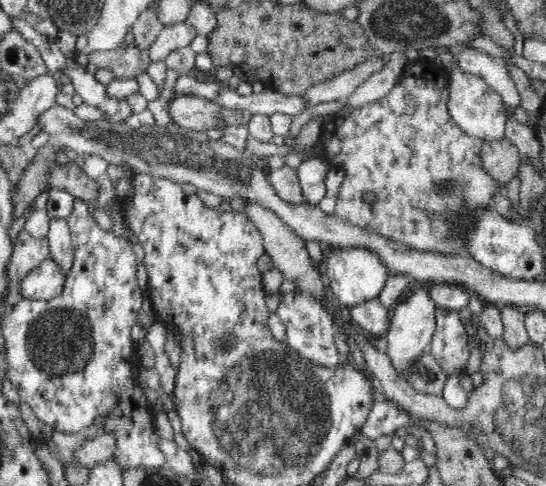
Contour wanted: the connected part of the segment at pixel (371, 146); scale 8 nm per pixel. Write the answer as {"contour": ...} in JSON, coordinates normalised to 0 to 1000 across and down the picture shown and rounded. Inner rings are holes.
{"contour":[[[766,121],[762,126],[749,126],[744,136],[744,152],[722,177],[712,193],[701,198],[690,206],[690,210],[668,214],[668,226],[654,226],[654,239],[658,251],[643,247],[643,243],[632,243],[626,237],[614,235],[610,239],[610,255],[599,255],[592,263],[592,276],[588,276],[588,292],[592,292],[592,305],[595,305],[595,317],[599,329],[606,337],[617,337],[628,346],[628,379],[625,379],[621,403],[617,403],[614,442],[625,449],[628,455],[639,457],[645,465],[659,467],[661,471],[672,473],[678,479],[694,481],[696,486],[718,492],[720,496],[734,498],[740,506],[751,510],[764,510],[767,516],[784,516],[786,521],[804,519],[841,519],[848,510],[848,502],[841,494],[833,494],[819,469],[819,461],[811,457],[811,444],[815,440],[830,440],[833,432],[855,432],[855,428],[866,428],[866,424],[896,424],[899,416],[899,403],[903,399],[918,399],[925,387],[914,387],[912,370],[896,362],[894,354],[888,354],[886,337],[881,335],[879,313],[886,290],[883,284],[870,284],[852,276],[832,255],[830,247],[824,247],[822,233],[817,230],[817,204],[822,202],[822,150],[813,138],[806,138],[789,121]],[[683,395],[690,399],[690,416],[687,420],[676,420],[667,414],[667,399]]]}

